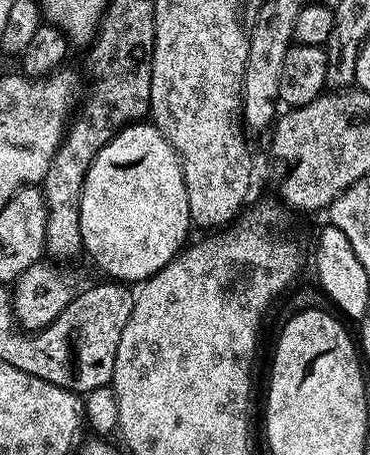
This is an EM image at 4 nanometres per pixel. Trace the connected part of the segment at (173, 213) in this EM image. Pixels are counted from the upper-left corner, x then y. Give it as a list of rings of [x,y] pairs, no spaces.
[[[148,121],[132,123],[122,127],[116,135],[91,160],[85,172],[85,178],[81,184],[81,199],[79,200],[79,232],[81,233],[81,245],[84,253],[89,253],[93,257],[93,262],[102,270],[102,275],[116,280],[122,284],[136,284],[145,278],[151,277],[155,272],[162,270],[171,259],[176,258],[179,251],[186,245],[185,237],[189,234],[191,219],[187,208],[187,184],[183,180],[181,171],[181,160],[177,156],[176,150],[159,131],[157,127]]]

